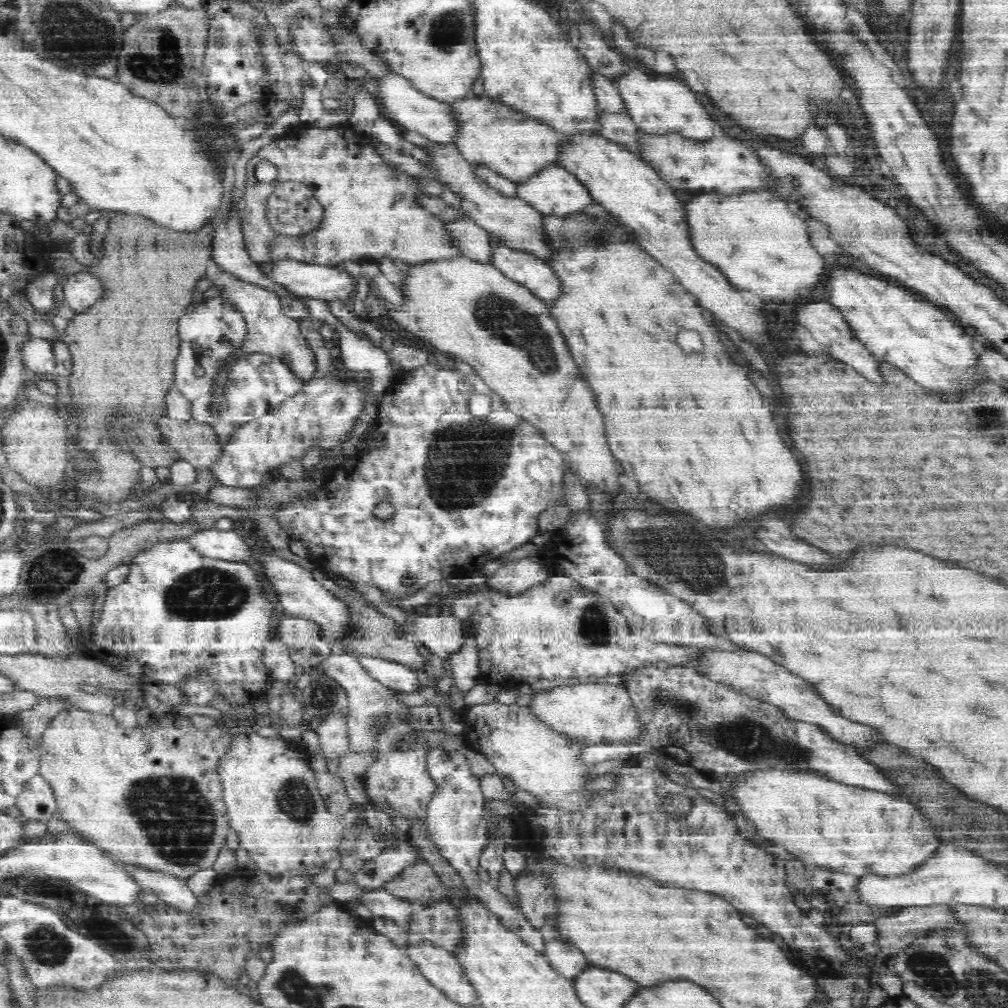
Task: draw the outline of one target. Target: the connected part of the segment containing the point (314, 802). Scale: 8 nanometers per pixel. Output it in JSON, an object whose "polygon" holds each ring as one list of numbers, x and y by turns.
{"polygon":[[256,732,235,736,232,750,225,756,218,772,226,784,230,826,240,836,240,846,246,848,258,868,272,876,288,871,305,874,309,868,326,864,340,853,346,832,355,826,356,817,351,810,330,812,319,792,316,772,310,766,310,755,292,750,284,734,277,738,262,737]]}

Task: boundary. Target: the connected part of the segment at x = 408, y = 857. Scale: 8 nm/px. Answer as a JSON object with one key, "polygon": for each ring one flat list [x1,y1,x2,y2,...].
{"polygon":[[406,843,397,847,386,846,354,872,354,880,364,890,380,889,410,866,417,859,416,854,414,848]]}

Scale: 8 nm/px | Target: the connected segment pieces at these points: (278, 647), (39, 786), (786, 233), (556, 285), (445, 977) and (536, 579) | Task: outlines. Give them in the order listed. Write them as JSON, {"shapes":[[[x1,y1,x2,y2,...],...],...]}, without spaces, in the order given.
{"shapes":[[[282,637,275,638,268,644,265,665,270,668,274,681,280,684,287,684,290,678,296,674,296,668,298,668]],[[40,773,33,776,19,796,18,808,31,820,48,821,57,811,55,793,50,781]],[[697,193,688,204,690,231,698,253,721,268,721,271,747,293,775,302,798,302,818,290,818,286,829,276,826,258,814,246,808,236,807,217,791,204,776,198,773,193,756,193,745,196,721,196,718,193]],[[498,245,494,252,494,262,492,264,501,268,507,277,528,286,536,296,544,299,550,305,565,295,564,281,558,276,556,269,550,263,539,259,535,254]],[[432,940,418,946,405,946,408,956,422,974,450,997,467,1007,478,1006,478,989,456,953,444,950]],[[531,559,507,562,490,576,488,588,506,591,507,593,521,593,548,580,548,569,541,563]]]}

